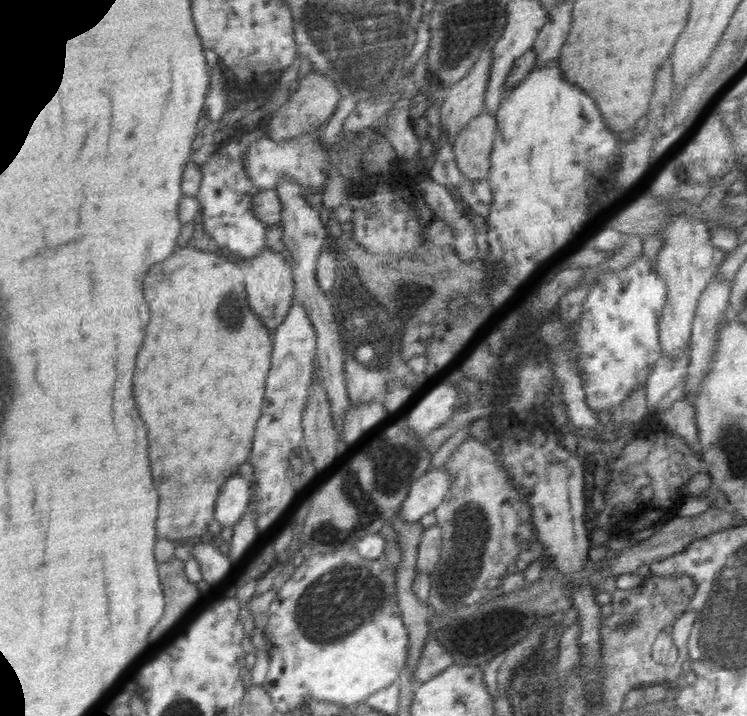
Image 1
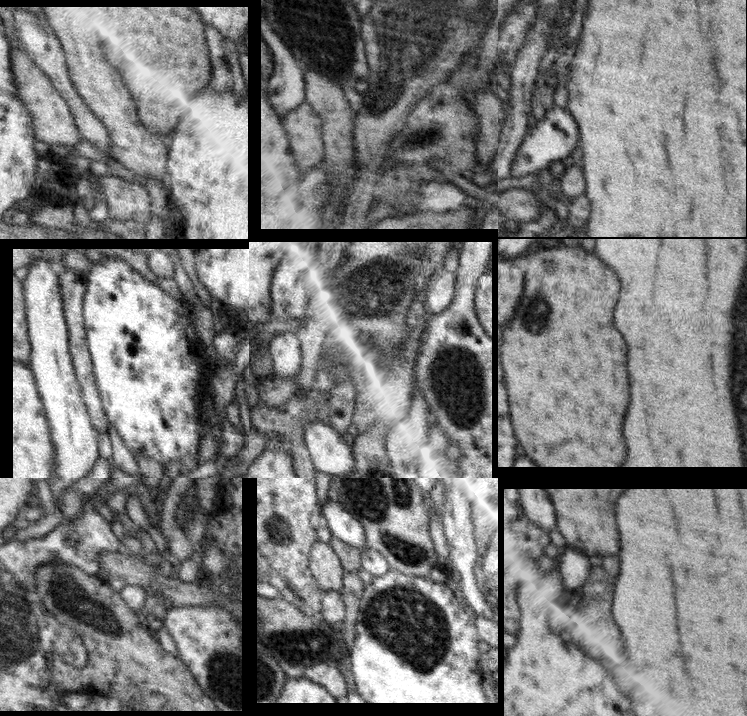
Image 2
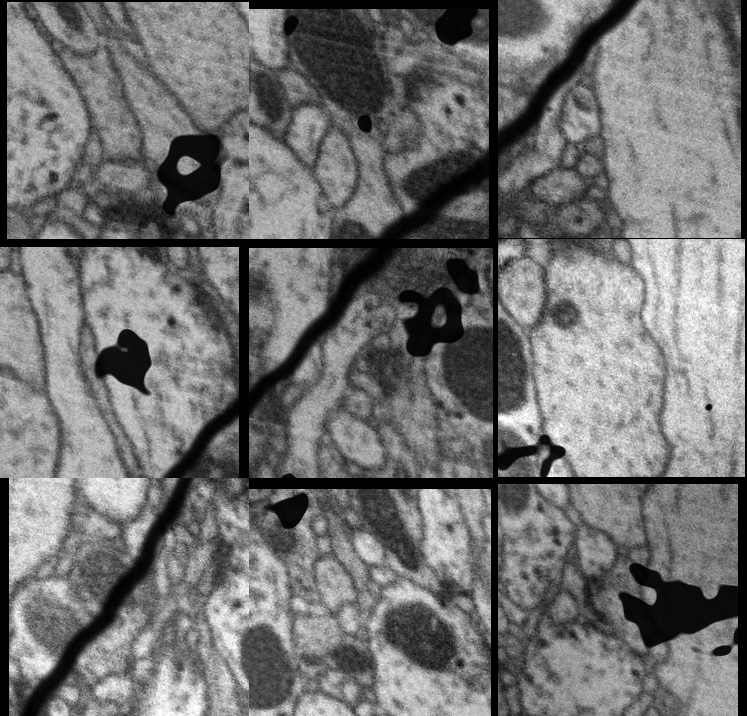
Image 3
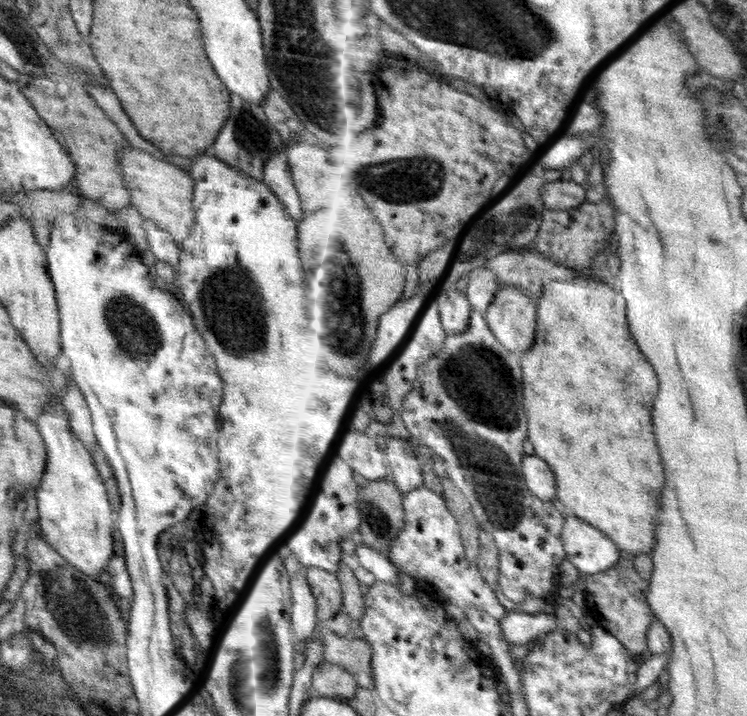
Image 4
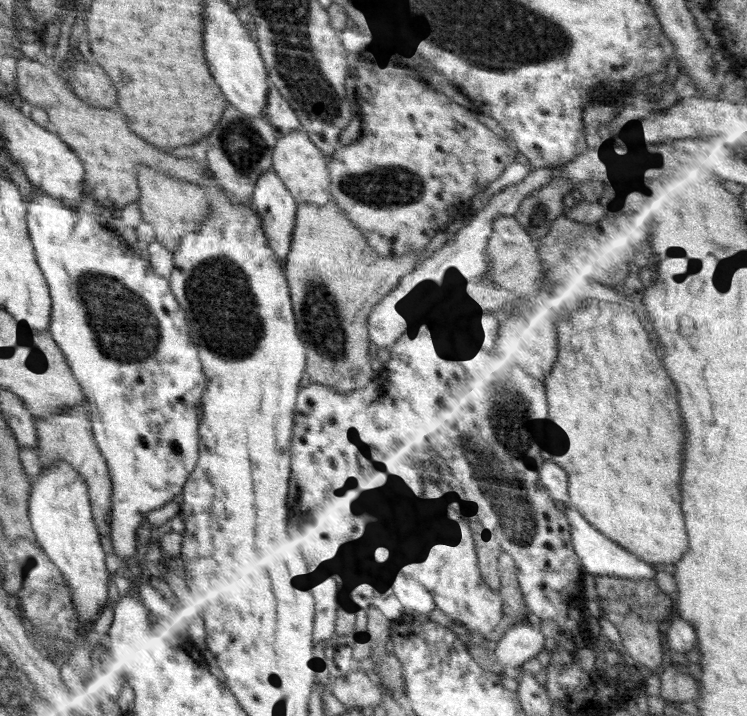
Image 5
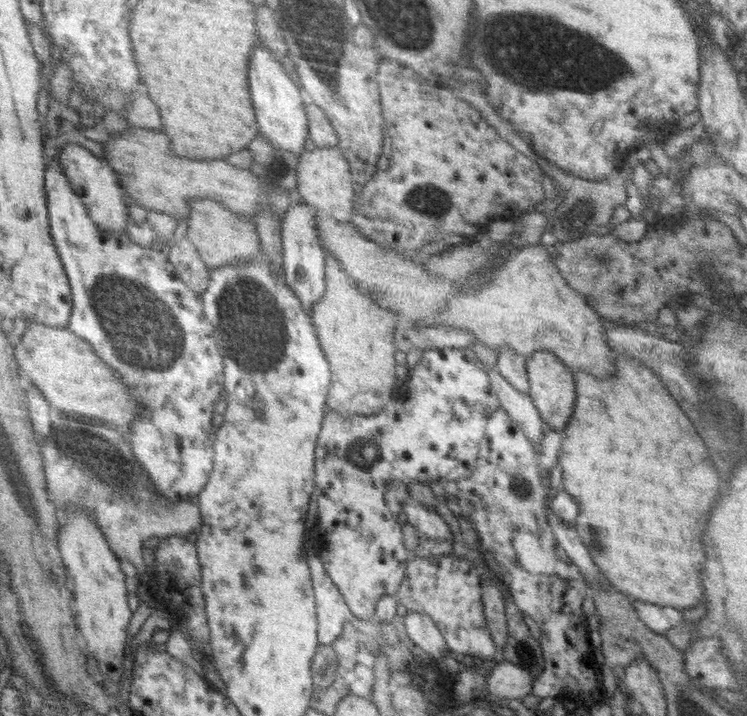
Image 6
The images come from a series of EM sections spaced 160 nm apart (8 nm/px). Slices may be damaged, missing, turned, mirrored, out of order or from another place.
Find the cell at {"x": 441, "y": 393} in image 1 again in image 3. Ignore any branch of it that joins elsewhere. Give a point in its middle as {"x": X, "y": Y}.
{"x": 357, "y": 440}

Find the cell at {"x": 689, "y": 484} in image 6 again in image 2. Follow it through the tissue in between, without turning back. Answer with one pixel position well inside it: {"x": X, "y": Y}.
{"x": 566, "y": 370}

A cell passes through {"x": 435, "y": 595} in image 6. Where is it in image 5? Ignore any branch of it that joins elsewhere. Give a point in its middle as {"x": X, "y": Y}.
{"x": 441, "y": 554}

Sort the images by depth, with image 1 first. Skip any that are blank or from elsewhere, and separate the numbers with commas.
1, 2, 3, 4, 5, 6

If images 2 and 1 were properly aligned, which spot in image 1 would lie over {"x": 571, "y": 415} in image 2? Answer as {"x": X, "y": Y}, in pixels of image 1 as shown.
{"x": 191, "y": 424}

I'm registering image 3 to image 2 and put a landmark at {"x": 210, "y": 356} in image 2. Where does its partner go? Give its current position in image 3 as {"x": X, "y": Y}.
{"x": 229, "y": 358}

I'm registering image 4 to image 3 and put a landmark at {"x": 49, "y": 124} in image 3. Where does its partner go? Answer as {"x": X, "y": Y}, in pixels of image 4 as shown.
{"x": 13, "y": 161}

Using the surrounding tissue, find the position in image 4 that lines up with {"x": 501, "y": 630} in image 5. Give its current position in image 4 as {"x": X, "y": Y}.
{"x": 486, "y": 621}

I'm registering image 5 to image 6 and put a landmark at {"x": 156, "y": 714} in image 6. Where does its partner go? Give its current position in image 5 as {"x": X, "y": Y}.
{"x": 156, "y": 694}

